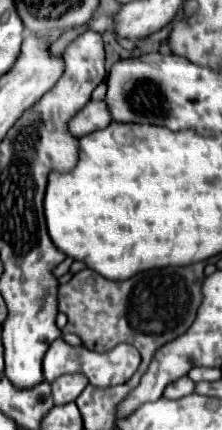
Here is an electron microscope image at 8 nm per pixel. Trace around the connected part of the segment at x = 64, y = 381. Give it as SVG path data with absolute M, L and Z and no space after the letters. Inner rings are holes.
M64 374L64 376L56 378L54 382L50 382L54 404L60 406L60 404L74 402L78 398L78 394L82 394L86 384L88 384L88 378L82 374Z

